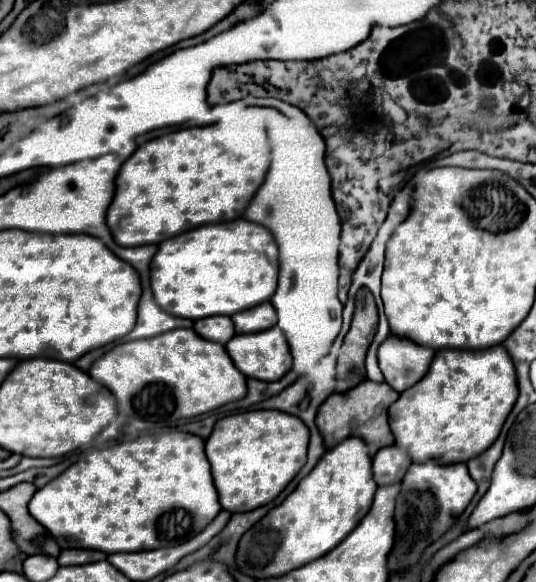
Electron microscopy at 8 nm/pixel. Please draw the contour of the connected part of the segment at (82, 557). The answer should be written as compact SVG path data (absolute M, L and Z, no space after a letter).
M61 550L59 554L59 564L61 566L73 566L73 564L89 564L89 562L99 562L105 560L107 554L99 550Z

